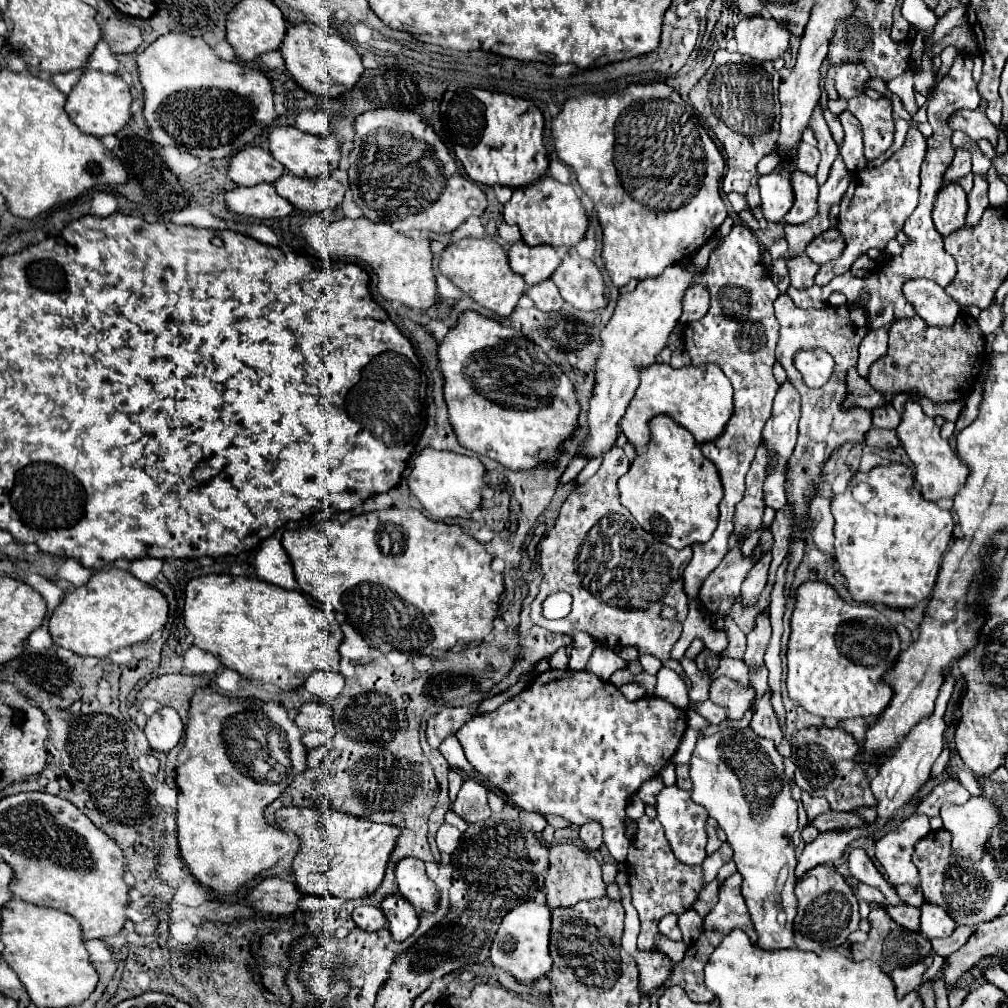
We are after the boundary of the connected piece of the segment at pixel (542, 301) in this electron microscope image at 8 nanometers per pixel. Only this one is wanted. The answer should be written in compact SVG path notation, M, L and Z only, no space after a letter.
M540 281L538 285L532 285L526 295L536 303L542 311L560 311L564 305L564 299L558 293L558 287L552 281Z

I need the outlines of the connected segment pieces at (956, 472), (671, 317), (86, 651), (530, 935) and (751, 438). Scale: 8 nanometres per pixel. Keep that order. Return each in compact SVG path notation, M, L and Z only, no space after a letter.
M908 399L904 403L902 421L896 429L896 435L898 435L906 455L914 463L914 469L916 469L914 477L916 477L916 483L920 485L922 497L926 497L930 501L936 501L940 497L952 499L964 487L966 477L968 477L968 467L960 463L958 455L950 449L948 441L940 437L940 427L934 423L932 417L928 417L922 411L922 407L914 399Z
M670 265L662 275L652 279L638 281L632 293L618 297L614 315L600 333L600 355L596 359L596 377L592 397L588 401L588 439L580 445L580 457L586 461L610 451L618 437L618 421L622 419L626 405L634 397L634 391L640 383L638 367L654 363L656 355L666 347L668 335L672 333L680 313L682 313L682 295L692 283L690 273L682 265Z
M112 567L108 571L96 571L88 583L84 583L82 587L76 587L74 591L68 591L62 603L54 609L52 617L48 619L48 629L56 645L70 649L76 655L108 657L110 651L146 641L154 631L160 631L166 625L166 619L168 619L168 603L158 589L142 583L130 571Z
M526 901L512 911L506 913L506 917L500 923L500 929L494 937L492 949L490 949L490 961L496 967L506 969L510 975L514 975L522 983L530 983L532 979L538 979L548 973L552 967L552 959L548 953L550 943L550 909L546 903Z
M734 223L732 231L712 251L708 269L694 277L694 285L706 285L710 291L710 309L702 319L686 325L684 345L694 367L714 363L730 379L734 387L734 413L726 423L726 429L714 441L700 445L702 453L718 467L724 485L724 499L720 501L720 523L712 539L702 545L692 545L694 557L682 577L684 593L690 601L698 599L702 583L728 553L734 507L744 497L744 477L754 459L756 447L762 441L762 429L772 413L772 403L778 391L778 383L772 375L772 365L776 361L774 347L778 341L778 321L772 303L778 299L780 291L772 283L768 269L762 265L764 261L758 251L758 239L746 225Z

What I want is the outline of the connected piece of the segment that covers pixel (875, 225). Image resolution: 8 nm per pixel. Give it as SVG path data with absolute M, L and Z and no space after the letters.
M910 129L904 145L890 159L879 167L864 169L854 173L848 191L840 201L840 221L838 229L846 241L846 249L834 261L828 261L816 273L816 283L828 283L836 275L850 271L852 263L860 253L866 253L872 247L884 249L890 239L902 229L904 221L918 207L918 187L920 187L920 169L926 153L926 137L918 129Z

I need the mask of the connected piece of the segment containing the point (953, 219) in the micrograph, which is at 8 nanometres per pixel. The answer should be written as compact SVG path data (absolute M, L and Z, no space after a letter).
M944 183L936 195L932 219L942 237L948 237L952 231L958 231L964 225L968 211L966 191L960 183Z

